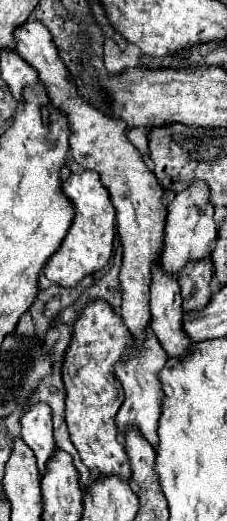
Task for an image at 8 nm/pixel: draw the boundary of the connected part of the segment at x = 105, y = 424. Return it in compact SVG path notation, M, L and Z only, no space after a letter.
M94 299L84 309L80 309L80 315L74 321L74 337L70 339L70 345L62 361L62 381L66 389L66 423L68 423L70 439L78 449L82 463L92 471L92 475L118 475L118 477L122 475L122 479L130 479L128 457L124 445L118 441L116 423L114 423L120 405L124 403L122 385L114 377L114 365L124 355L128 345L132 345L132 335L124 325L122 317L118 317L114 309L108 305L108 301Z

